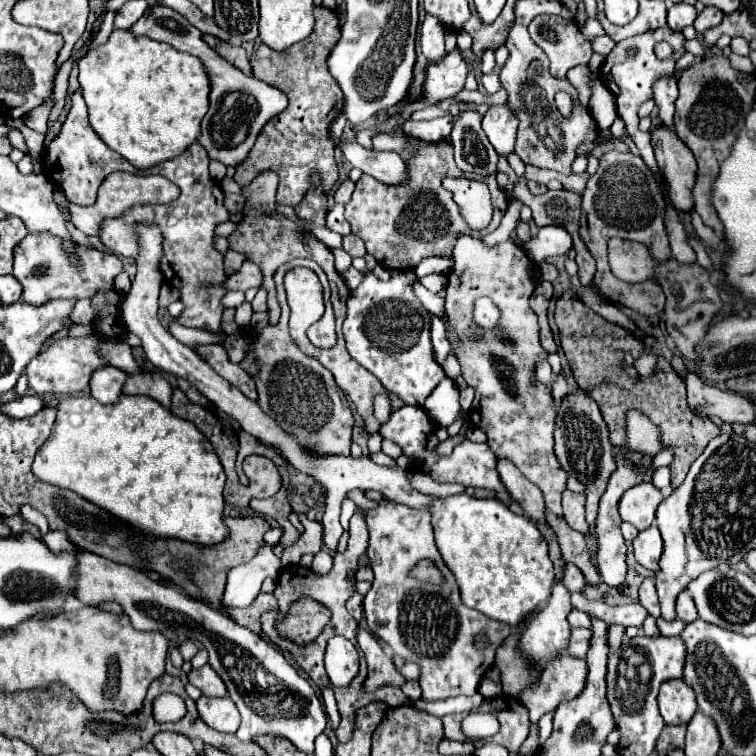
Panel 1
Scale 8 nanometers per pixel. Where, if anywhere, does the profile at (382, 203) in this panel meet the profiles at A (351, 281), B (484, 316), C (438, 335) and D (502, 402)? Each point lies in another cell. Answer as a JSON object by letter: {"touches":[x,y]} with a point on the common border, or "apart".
{"A":"apart","B":"apart","C":"apart","D":{"touches":[456,239]}}

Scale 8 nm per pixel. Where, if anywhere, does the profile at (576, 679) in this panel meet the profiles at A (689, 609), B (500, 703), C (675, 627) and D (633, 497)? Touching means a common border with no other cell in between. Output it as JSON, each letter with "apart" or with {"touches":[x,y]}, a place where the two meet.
{"A":"apart","B":{"touches":[527,709]},"C":"apart","D":"apart"}

